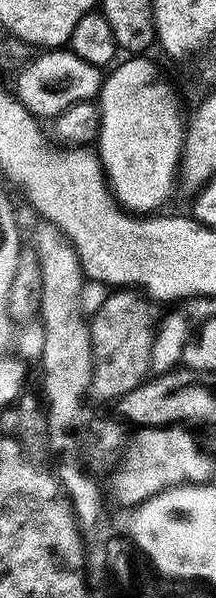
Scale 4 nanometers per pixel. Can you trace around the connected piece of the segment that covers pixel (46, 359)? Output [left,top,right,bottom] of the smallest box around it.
[26,219,92,430]

